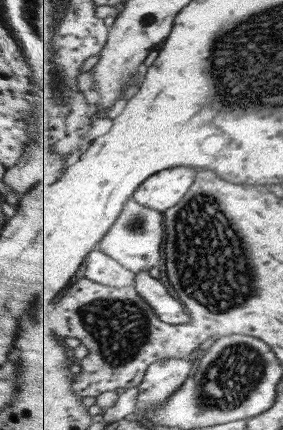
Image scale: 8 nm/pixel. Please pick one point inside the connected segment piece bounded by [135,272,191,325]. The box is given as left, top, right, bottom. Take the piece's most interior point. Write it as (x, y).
(169, 310)

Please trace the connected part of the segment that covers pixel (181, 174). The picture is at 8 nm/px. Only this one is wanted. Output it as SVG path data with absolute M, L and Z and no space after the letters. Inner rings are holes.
M180 166L158 172L140 186L134 199L141 205L165 212L176 207L192 190L197 174L194 166Z

